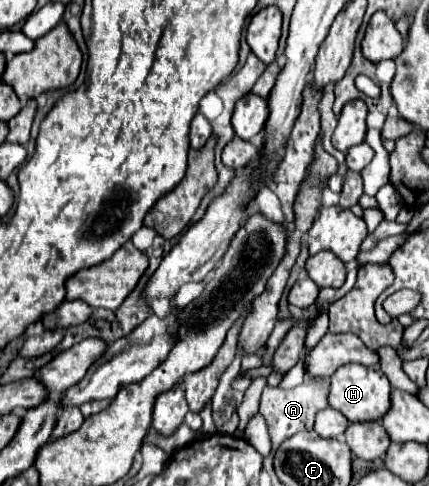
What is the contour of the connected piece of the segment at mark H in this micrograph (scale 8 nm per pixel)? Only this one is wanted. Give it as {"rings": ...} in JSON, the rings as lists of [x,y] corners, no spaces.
{"rings":[[[348,363],[346,367],[338,367],[330,377],[330,393],[328,403],[332,409],[340,411],[350,423],[354,421],[378,421],[390,409],[390,383],[380,369],[364,367],[358,363]]]}

